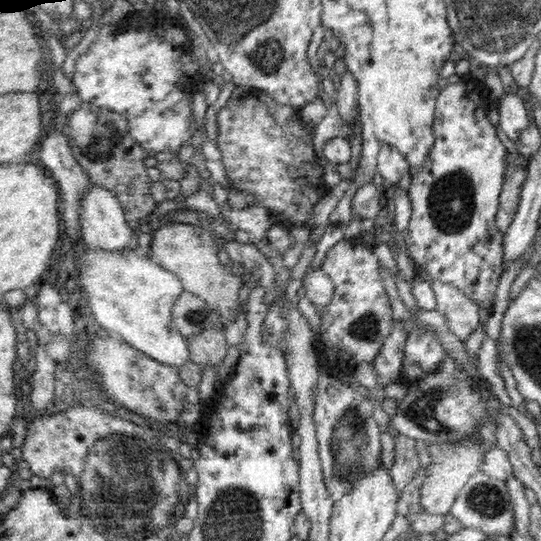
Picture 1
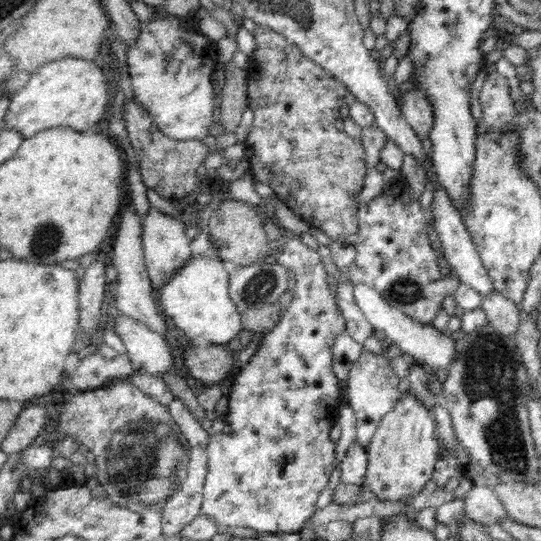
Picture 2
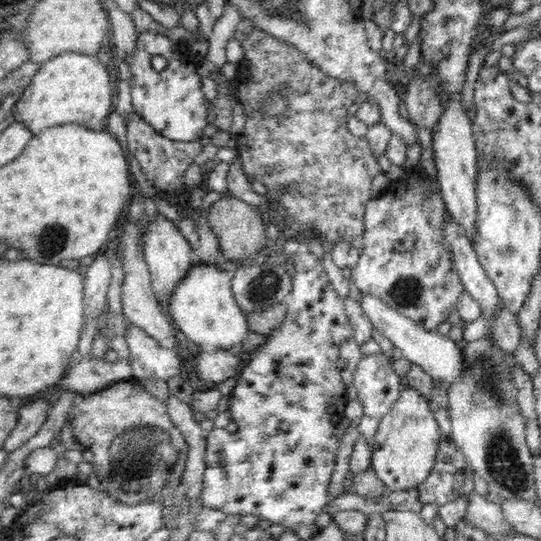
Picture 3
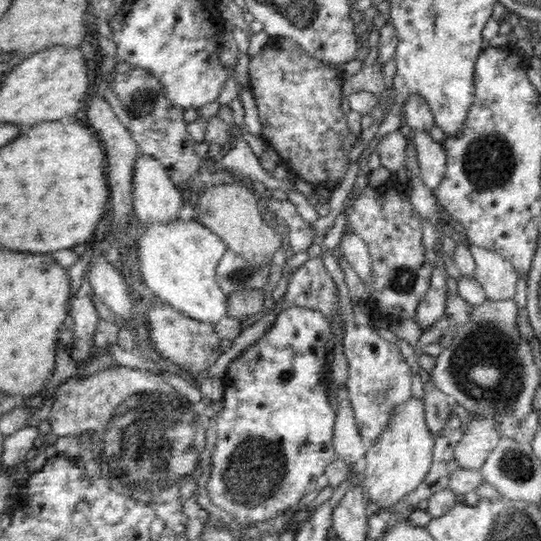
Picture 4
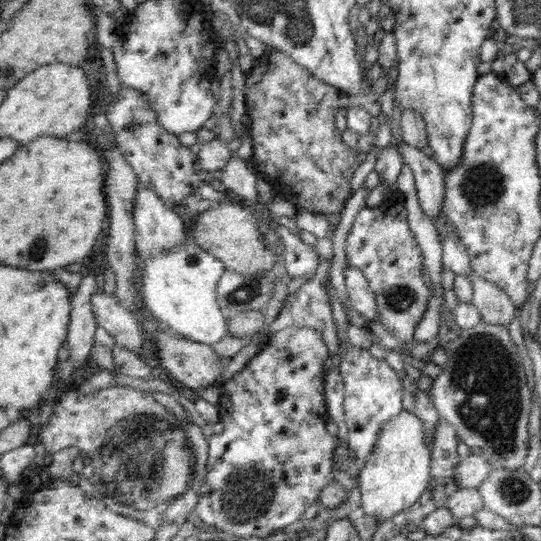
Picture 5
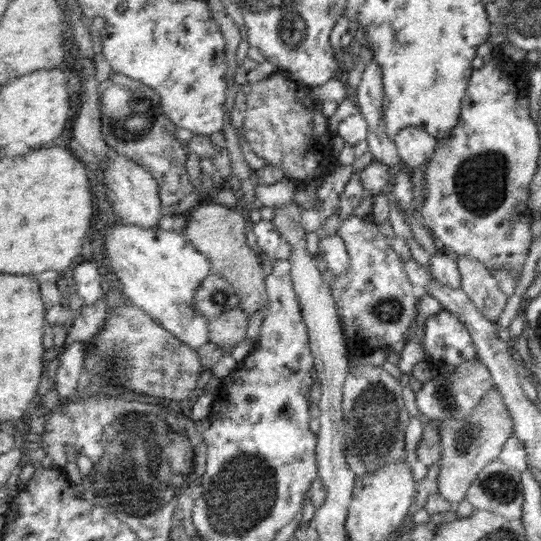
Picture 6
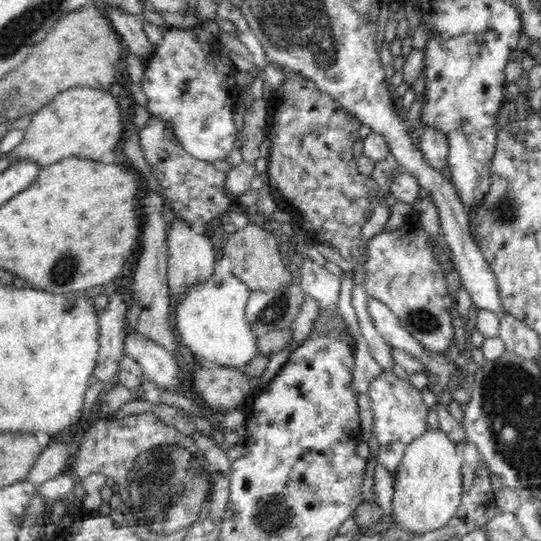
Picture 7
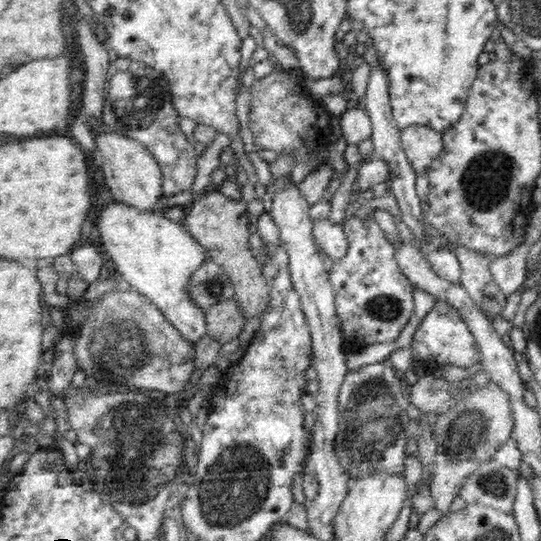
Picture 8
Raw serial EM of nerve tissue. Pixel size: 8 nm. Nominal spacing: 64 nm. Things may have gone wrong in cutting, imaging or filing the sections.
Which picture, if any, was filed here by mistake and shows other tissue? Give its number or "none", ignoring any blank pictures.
none

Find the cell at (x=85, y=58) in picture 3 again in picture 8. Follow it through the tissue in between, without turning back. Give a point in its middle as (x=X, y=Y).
(x=31, y=102)

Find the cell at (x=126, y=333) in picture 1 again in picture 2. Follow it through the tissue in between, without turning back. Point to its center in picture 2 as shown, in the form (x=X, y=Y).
(x=199, y=301)

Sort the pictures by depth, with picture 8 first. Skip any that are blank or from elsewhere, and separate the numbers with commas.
8, 6, 1, 4, 5, 7, 2, 3

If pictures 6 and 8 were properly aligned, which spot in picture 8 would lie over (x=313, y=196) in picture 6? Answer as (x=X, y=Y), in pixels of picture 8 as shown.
(x=318, y=189)

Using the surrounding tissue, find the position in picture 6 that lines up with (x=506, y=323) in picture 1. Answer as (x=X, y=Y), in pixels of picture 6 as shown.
(x=535, y=308)

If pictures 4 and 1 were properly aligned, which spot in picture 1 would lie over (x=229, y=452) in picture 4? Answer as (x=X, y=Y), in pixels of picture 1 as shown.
(x=211, y=505)

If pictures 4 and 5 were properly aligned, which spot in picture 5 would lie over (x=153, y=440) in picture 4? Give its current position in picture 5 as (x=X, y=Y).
(x=145, y=460)

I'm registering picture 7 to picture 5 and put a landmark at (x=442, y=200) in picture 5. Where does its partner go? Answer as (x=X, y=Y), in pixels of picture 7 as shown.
(x=461, y=226)

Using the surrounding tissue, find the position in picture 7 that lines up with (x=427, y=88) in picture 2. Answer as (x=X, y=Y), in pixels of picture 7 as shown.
(x=448, y=113)

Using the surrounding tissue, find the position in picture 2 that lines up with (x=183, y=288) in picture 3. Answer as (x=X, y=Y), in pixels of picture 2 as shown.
(x=185, y=285)

